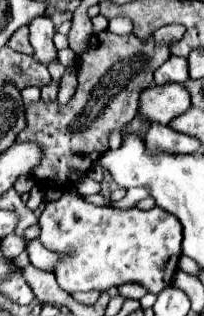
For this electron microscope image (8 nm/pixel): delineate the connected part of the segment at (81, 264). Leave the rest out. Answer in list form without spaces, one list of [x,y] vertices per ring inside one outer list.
[[[65,192],[57,202],[45,204],[39,226],[45,248],[71,254],[55,268],[59,286],[69,294],[77,290],[105,292],[109,286],[121,286],[125,282],[139,282],[147,286],[149,292],[159,294],[171,284],[181,256],[181,222],[159,206],[147,212],[139,208],[113,210]]]

